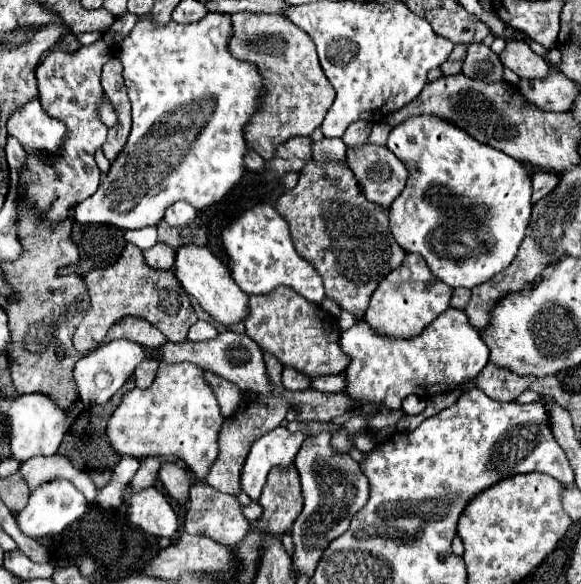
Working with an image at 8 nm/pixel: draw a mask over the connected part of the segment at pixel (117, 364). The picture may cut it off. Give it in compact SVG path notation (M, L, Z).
M119 339L119 341L109 341L105 345L101 345L99 349L87 353L85 357L81 357L73 369L73 377L79 389L79 399L83 401L85 407L91 405L101 405L105 401L109 401L123 385L125 381L133 375L135 367L147 359L147 349L145 345L139 343L129 343L127 339Z

